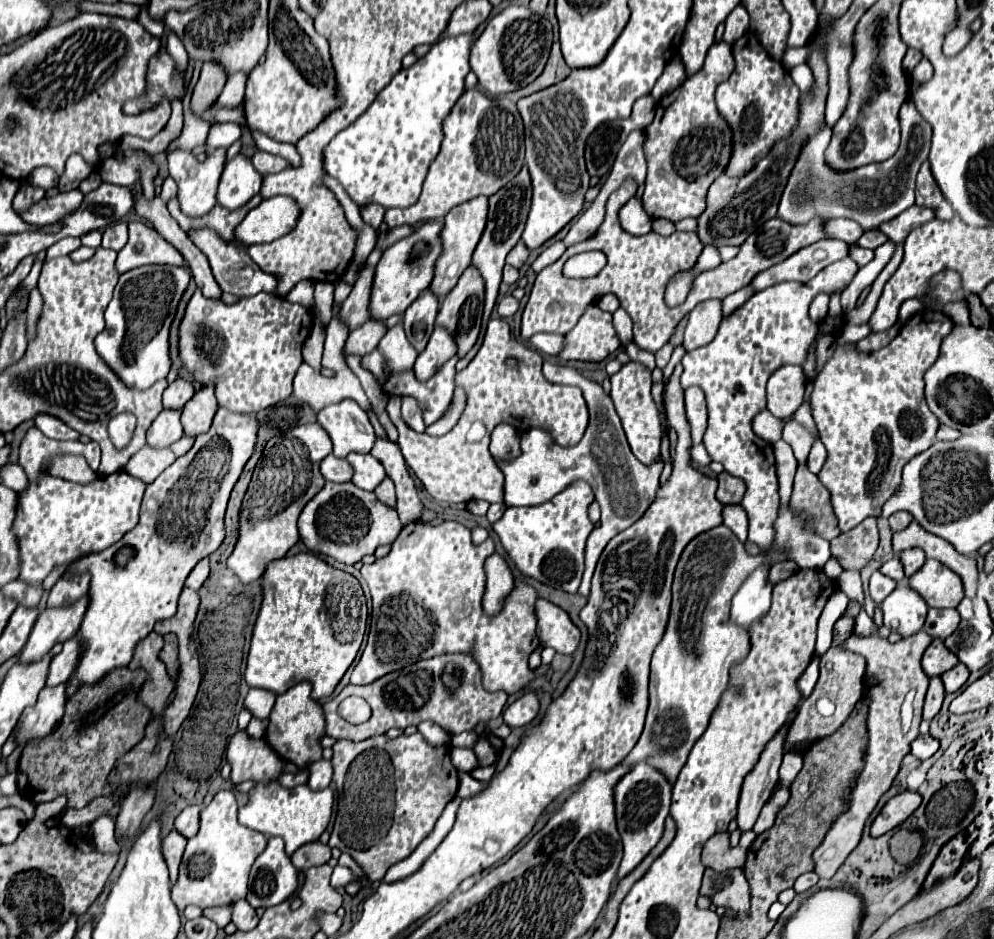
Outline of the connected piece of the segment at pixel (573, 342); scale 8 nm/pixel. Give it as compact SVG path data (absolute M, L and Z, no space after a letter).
M595 303L585 309L577 325L565 335L565 349L559 361L591 361L599 363L621 347L611 313L603 313Z

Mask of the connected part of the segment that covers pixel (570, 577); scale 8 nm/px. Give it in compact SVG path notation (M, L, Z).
M573 481L565 491L547 503L535 507L505 509L503 517L493 523L493 531L499 535L505 551L523 575L555 589L577 593L583 575L585 541L595 527L587 515L593 499L593 491L585 481Z

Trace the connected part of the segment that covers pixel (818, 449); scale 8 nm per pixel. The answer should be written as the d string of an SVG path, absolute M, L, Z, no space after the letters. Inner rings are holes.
M819 437L817 441L814 441L814 447L811 447L811 453L809 453L809 457L807 457L807 467L811 469L811 473L817 475L817 473L823 469L825 459L827 459L827 451Z

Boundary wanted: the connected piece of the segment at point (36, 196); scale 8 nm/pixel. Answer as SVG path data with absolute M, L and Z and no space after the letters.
M23 183L13 199L13 209L15 211L23 211L23 209L29 209L29 205L33 205L35 201L41 201L45 197L45 189L41 187L35 187L31 183Z

